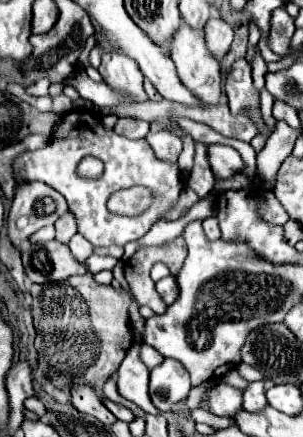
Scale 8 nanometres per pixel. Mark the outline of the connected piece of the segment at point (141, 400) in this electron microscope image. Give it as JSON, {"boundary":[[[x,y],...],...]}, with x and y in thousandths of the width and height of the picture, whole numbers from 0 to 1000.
{"boundary":[[[446,785],[426,803],[419,817],[406,822],[399,840],[393,840],[393,899],[439,918],[446,927],[459,927],[479,945],[525,945],[525,936],[512,936],[512,927],[498,927],[498,908],[492,908],[492,844],[472,835],[465,817],[459,817],[459,799],[465,789]]]}

